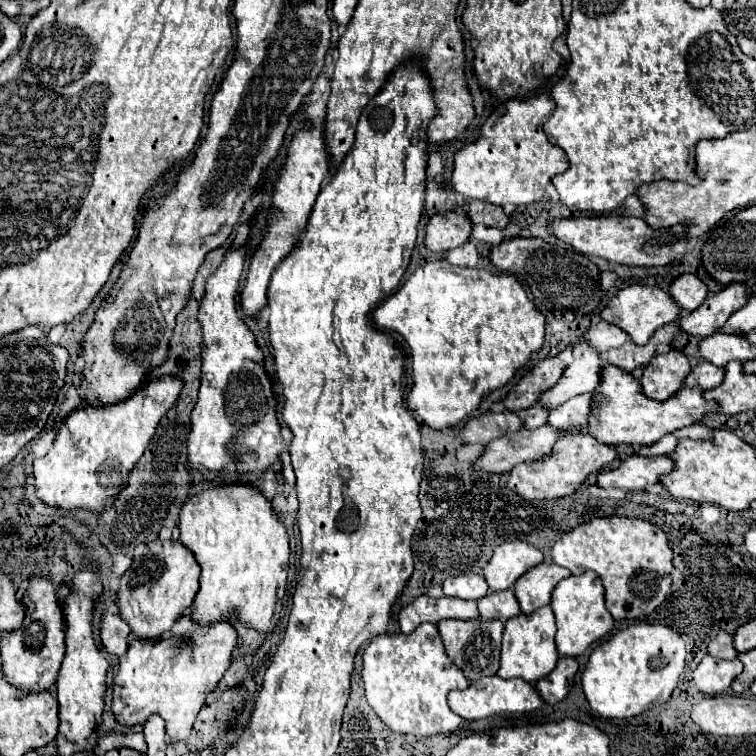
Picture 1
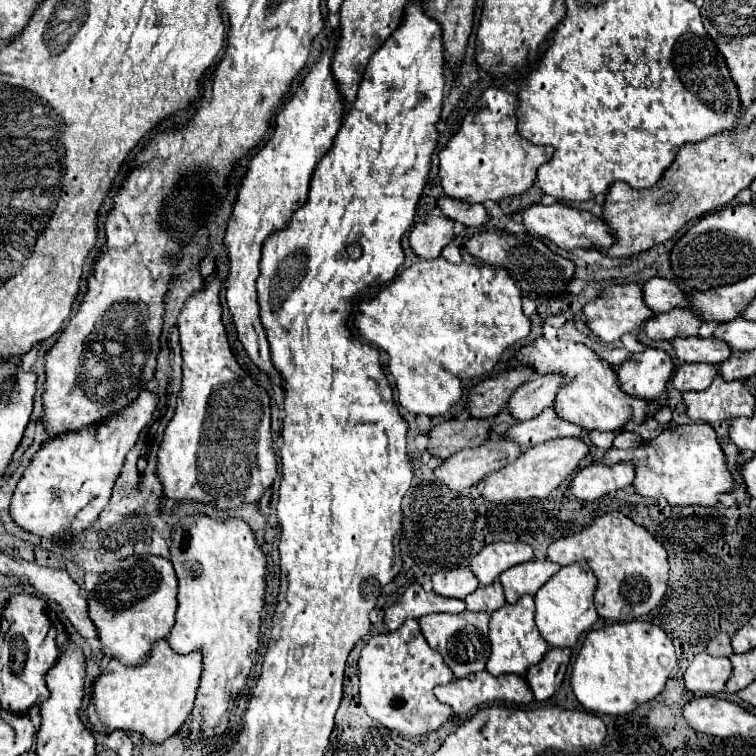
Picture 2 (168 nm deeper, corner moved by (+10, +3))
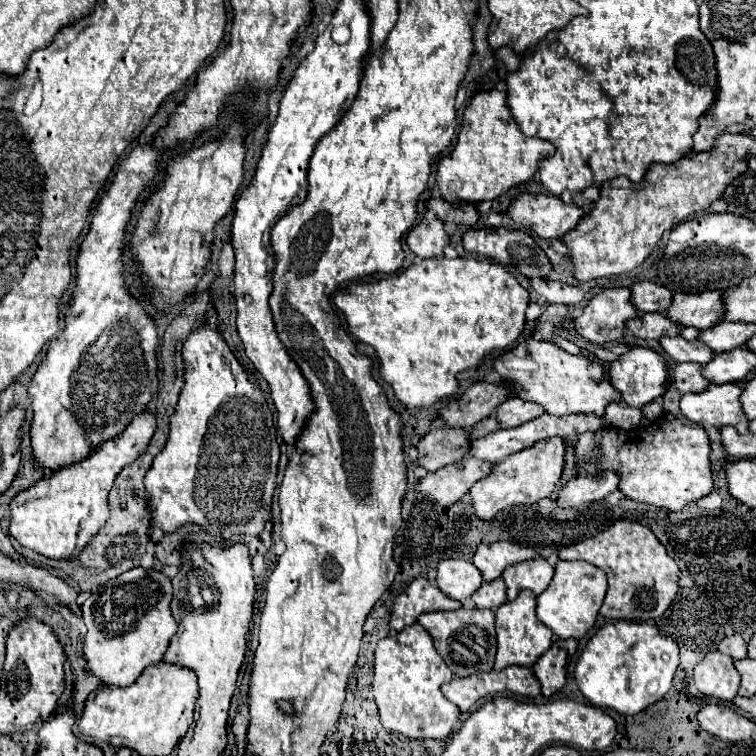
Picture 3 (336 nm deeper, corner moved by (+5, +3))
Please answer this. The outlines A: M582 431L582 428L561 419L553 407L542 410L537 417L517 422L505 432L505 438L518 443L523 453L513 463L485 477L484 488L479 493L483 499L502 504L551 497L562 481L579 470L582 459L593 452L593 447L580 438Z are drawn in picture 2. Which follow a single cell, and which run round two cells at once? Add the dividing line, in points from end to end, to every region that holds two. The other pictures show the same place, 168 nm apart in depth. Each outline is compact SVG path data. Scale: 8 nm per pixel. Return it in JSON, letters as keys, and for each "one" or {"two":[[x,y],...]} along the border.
{"A":{"two":[[579,438],[574,436],[549,438],[523,450]]}}

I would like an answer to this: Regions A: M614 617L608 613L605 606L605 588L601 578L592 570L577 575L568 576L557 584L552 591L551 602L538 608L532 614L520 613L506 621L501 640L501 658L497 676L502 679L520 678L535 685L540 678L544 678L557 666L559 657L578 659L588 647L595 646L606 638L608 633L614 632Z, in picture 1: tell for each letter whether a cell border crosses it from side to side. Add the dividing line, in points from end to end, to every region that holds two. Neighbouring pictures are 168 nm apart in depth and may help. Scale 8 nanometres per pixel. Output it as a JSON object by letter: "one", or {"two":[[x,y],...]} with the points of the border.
{"A":{"two":[[548,605],[551,607],[555,621],[554,642],[559,656]]}}

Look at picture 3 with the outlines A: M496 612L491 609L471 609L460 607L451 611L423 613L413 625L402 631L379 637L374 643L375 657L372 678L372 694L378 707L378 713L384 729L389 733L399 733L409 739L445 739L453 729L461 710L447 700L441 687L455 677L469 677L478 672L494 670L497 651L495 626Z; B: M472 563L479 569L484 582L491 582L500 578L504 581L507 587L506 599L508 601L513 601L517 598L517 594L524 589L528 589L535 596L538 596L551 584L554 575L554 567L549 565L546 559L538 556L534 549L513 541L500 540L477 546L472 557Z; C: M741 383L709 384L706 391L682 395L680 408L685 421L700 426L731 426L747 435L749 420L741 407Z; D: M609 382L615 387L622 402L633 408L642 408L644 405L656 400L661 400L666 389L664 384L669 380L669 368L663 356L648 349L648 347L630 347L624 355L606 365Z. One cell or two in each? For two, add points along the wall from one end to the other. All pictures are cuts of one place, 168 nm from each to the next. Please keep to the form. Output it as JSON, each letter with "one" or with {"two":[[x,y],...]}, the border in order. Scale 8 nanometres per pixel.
{"A":{"two":[[417,622],[427,631],[436,652],[455,676]]},"B":{"two":[[537,556],[510,564],[502,571],[500,577]]},"C":"one","D":"one"}

